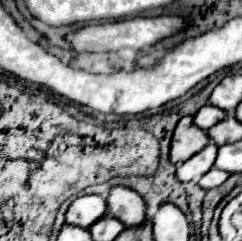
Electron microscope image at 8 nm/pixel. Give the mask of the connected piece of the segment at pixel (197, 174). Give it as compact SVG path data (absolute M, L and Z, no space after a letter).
M210 142L202 152L196 152L190 160L178 164L178 180L180 182L198 182L212 166L214 166L214 160L216 160L216 152L218 152L218 146L214 142Z

